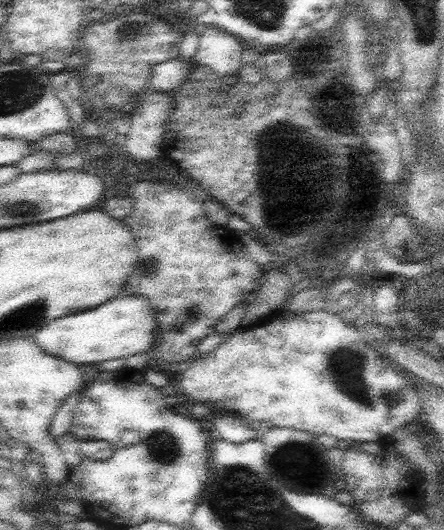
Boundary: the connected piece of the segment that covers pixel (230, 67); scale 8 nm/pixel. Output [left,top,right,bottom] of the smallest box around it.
[192,26,245,75]

